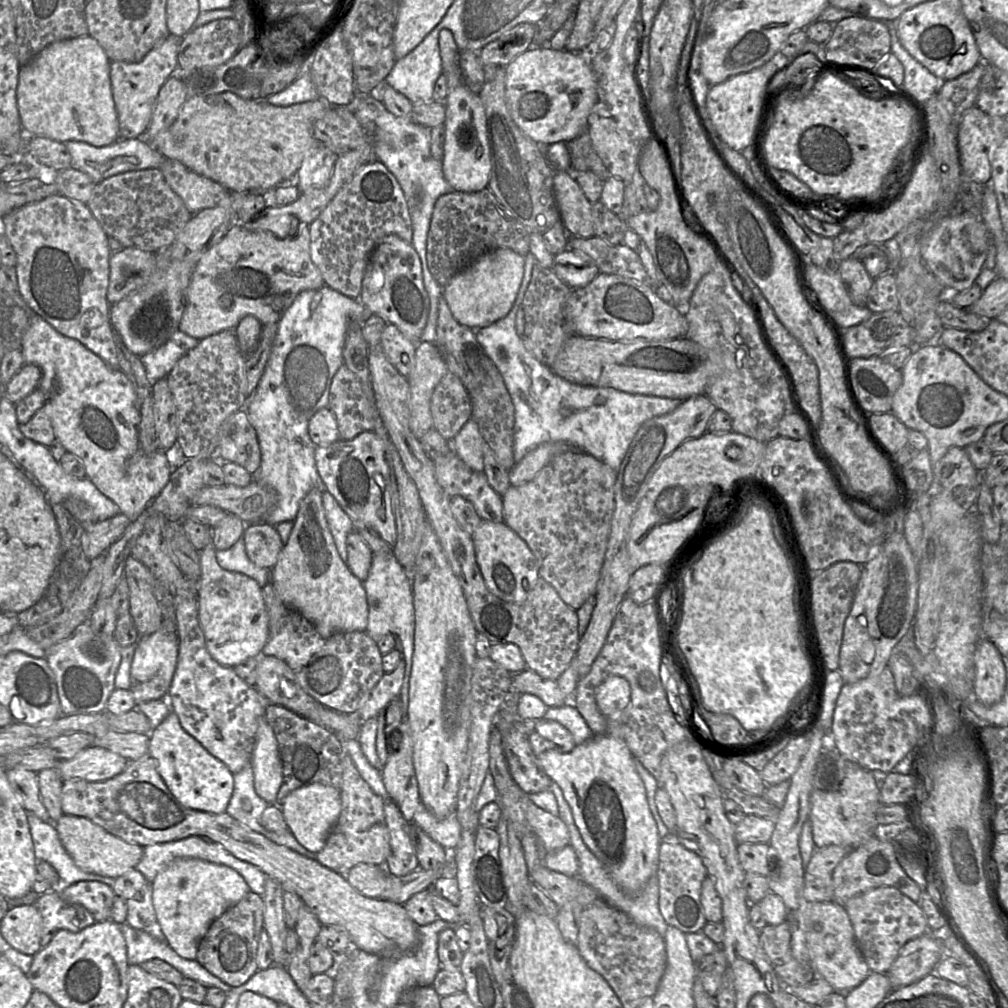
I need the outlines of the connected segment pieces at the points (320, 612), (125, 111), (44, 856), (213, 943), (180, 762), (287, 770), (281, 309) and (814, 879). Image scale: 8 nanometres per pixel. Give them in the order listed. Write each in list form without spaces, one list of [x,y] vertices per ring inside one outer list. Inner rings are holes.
[[[311,489],[301,500],[289,538],[282,547],[276,564],[270,570],[270,583],[280,600],[311,622],[323,638],[341,632],[366,630],[368,604],[365,588],[336,550],[322,505],[322,492],[318,489]]]
[[[169,34],[159,45],[151,49],[140,62],[110,62],[111,90],[119,121],[120,138],[136,139],[144,136],[160,88],[171,75],[178,71],[177,58],[181,38]]]
[[[26,811],[37,861],[47,861],[57,871],[61,886],[79,881],[99,881],[113,887],[116,878],[100,876],[81,870],[61,843],[54,823],[44,822]]]
[[[249,891],[211,923],[199,943],[196,960],[230,987],[243,985],[258,971],[256,955],[260,933],[264,929],[263,919],[262,896]]]
[[[173,711],[150,732],[148,752],[166,786],[183,806],[216,814],[226,811],[234,789],[234,774],[183,729]]]
[[[272,703],[266,706],[265,718],[277,739],[283,769],[282,783],[277,793],[276,803],[270,805],[280,806],[290,792],[314,783],[340,788],[343,773],[342,760],[346,752],[332,731],[283,706]]]
[[[235,222],[214,246],[197,262],[185,295],[185,308],[179,330],[201,340],[207,336],[229,330],[245,316],[256,317],[262,325],[277,323],[296,296],[305,290],[325,285],[324,279],[310,256],[309,224],[300,224],[294,236],[280,238],[267,231],[246,229]]]
[[[838,845],[816,848],[805,869],[804,897],[808,902],[834,900],[833,872],[840,861],[851,851]]]

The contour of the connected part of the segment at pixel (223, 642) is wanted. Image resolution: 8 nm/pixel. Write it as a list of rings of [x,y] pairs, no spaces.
[[[212,542],[200,552],[201,576],[197,582],[198,620],[206,648],[219,664],[234,667],[248,658],[258,657],[269,636],[269,618],[262,587],[249,576],[223,569],[216,560]]]

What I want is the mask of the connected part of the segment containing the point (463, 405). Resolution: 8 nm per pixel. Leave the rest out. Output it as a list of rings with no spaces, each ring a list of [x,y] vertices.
[[[448,371],[435,387],[430,400],[433,428],[451,441],[471,419],[471,400],[460,378]]]

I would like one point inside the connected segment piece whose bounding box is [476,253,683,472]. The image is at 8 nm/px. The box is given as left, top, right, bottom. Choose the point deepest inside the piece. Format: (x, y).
(602, 422)

